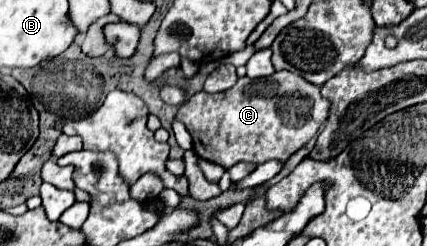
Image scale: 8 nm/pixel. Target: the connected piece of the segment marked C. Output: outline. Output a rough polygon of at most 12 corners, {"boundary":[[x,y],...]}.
{"boundary":[[296,73],[208,75],[176,113],[200,159],[286,163],[330,101]]}

